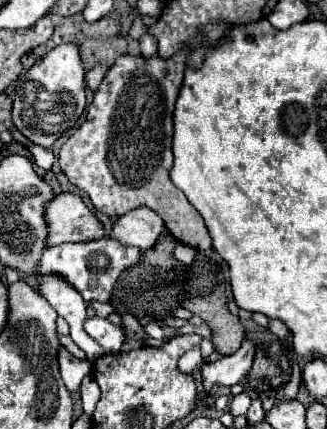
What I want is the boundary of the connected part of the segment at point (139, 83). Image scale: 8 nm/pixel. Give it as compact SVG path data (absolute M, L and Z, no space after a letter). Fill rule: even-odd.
M224 20L204 24L200 28L200 32L196 36L192 36L192 40L188 44L184 44L184 48L180 48L180 52L176 56L172 56L168 60L164 60L160 56L152 56L152 58L132 56L132 54L120 56L114 62L114 66L106 72L98 92L94 94L94 102L88 108L84 128L78 128L74 132L74 136L70 136L60 148L60 170L66 174L70 184L74 184L76 188L80 188L88 194L90 202L94 204L94 208L98 212L102 212L106 216L120 216L120 214L130 212L132 208L146 206L146 208L154 210L158 216L162 216L166 228L178 242L192 246L200 252L212 248L212 240L206 230L206 224L204 224L202 216L196 212L196 208L188 202L184 192L180 192L168 176L170 168L172 168L172 160L174 160L172 158L172 112L174 112L174 104L178 98L178 90L182 86L188 52L192 48L208 46L208 44L220 40L224 36L224 28L228 28L228 24L224 24Z

